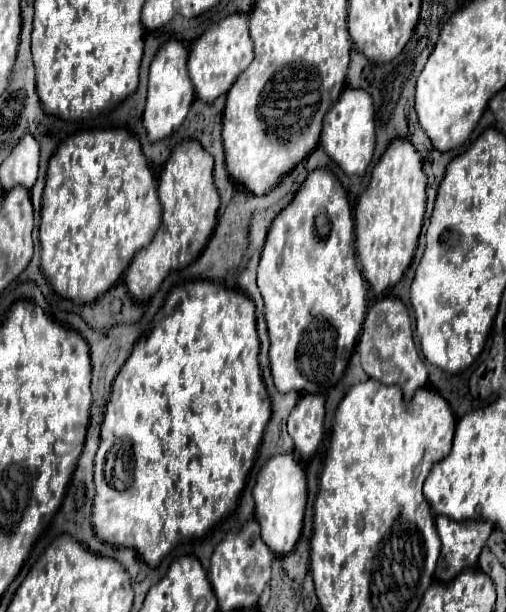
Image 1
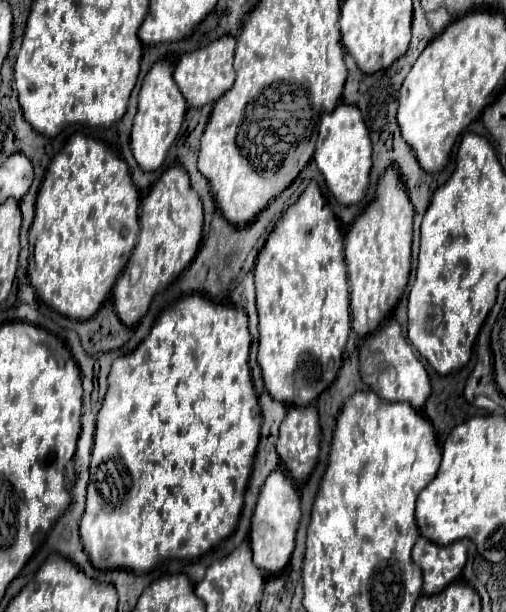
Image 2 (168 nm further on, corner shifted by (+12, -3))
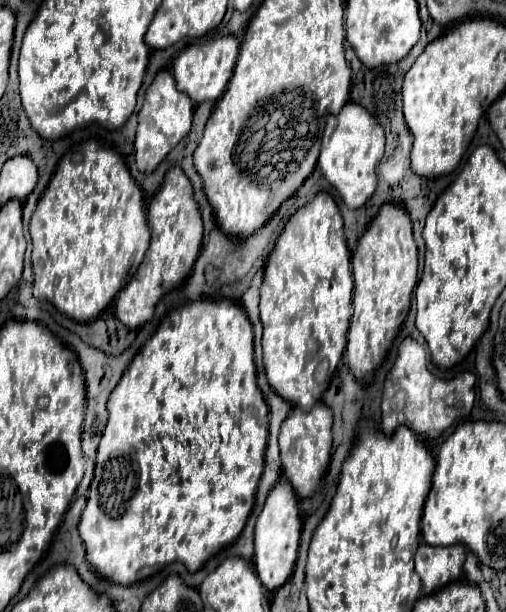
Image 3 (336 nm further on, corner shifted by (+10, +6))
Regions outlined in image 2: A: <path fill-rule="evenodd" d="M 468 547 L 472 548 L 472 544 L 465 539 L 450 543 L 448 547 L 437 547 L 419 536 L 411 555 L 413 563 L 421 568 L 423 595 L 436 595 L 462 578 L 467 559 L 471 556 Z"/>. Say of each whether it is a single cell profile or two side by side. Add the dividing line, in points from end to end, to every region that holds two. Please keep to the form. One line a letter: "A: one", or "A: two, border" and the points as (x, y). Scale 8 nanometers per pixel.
A: one

